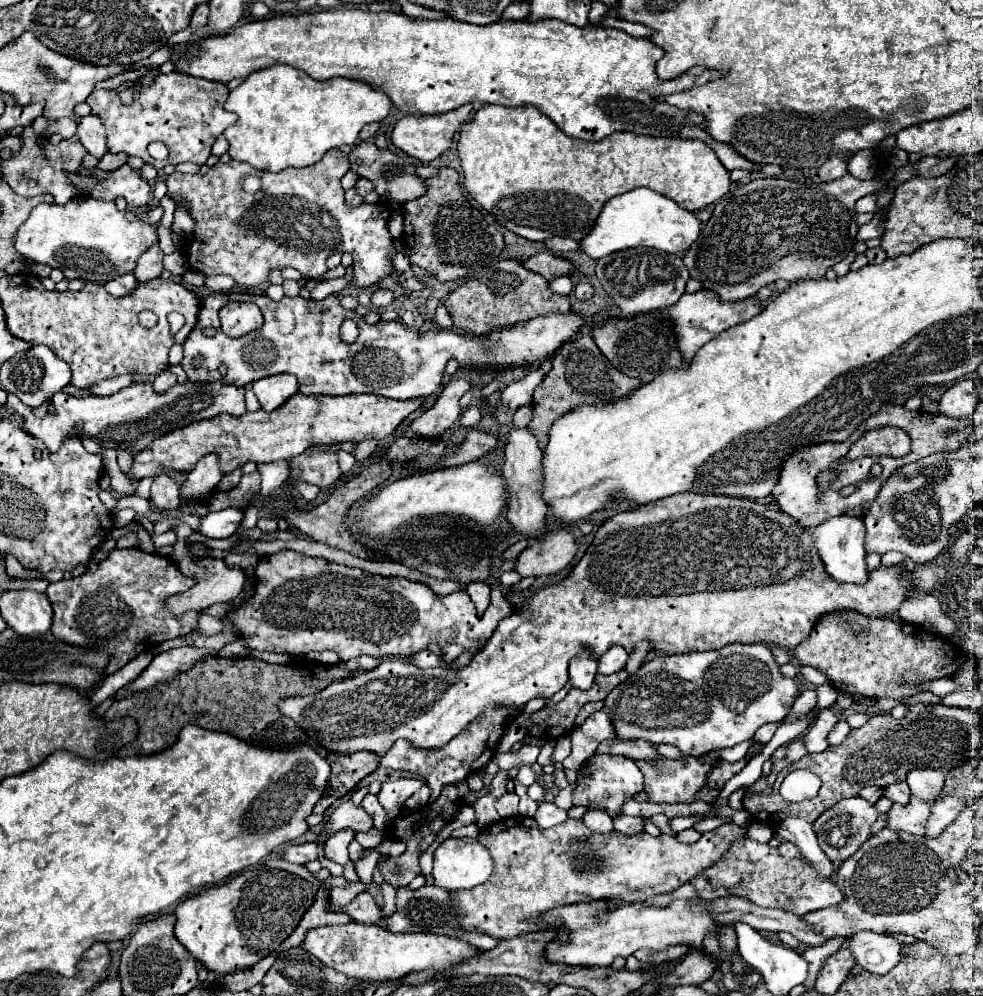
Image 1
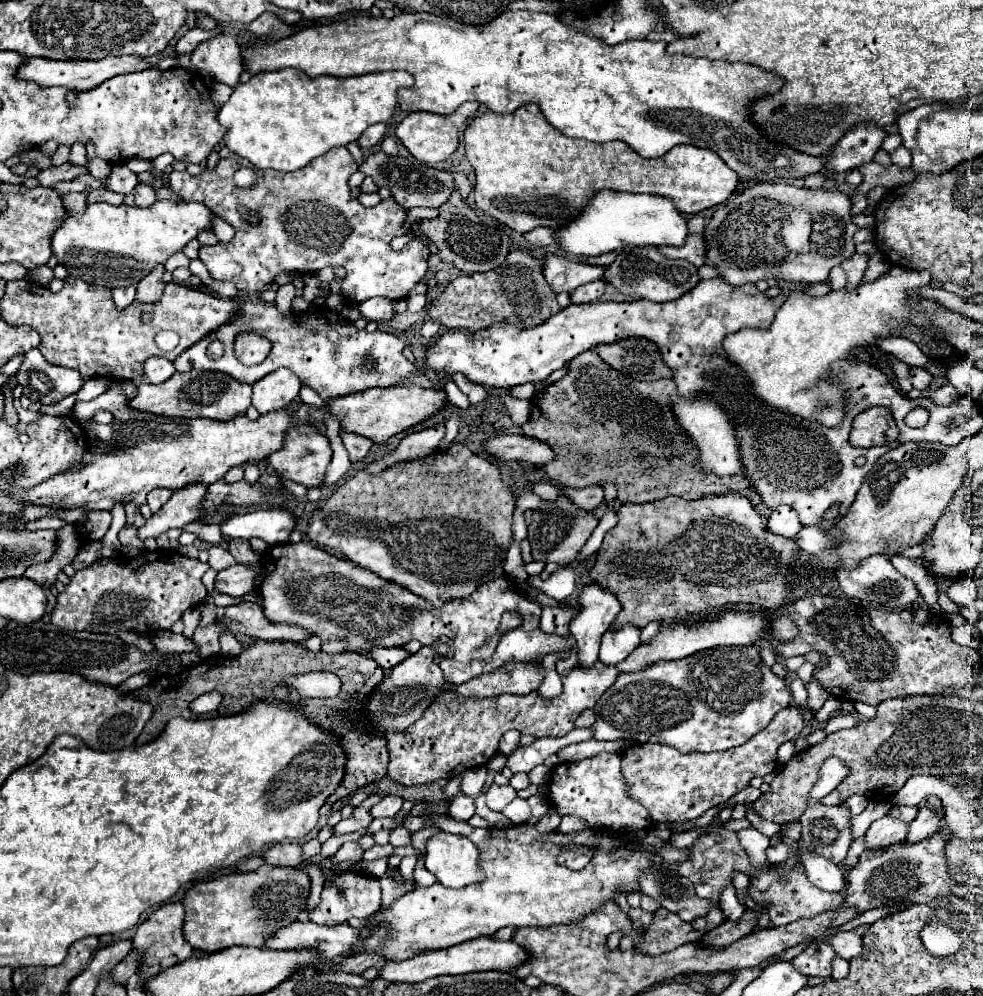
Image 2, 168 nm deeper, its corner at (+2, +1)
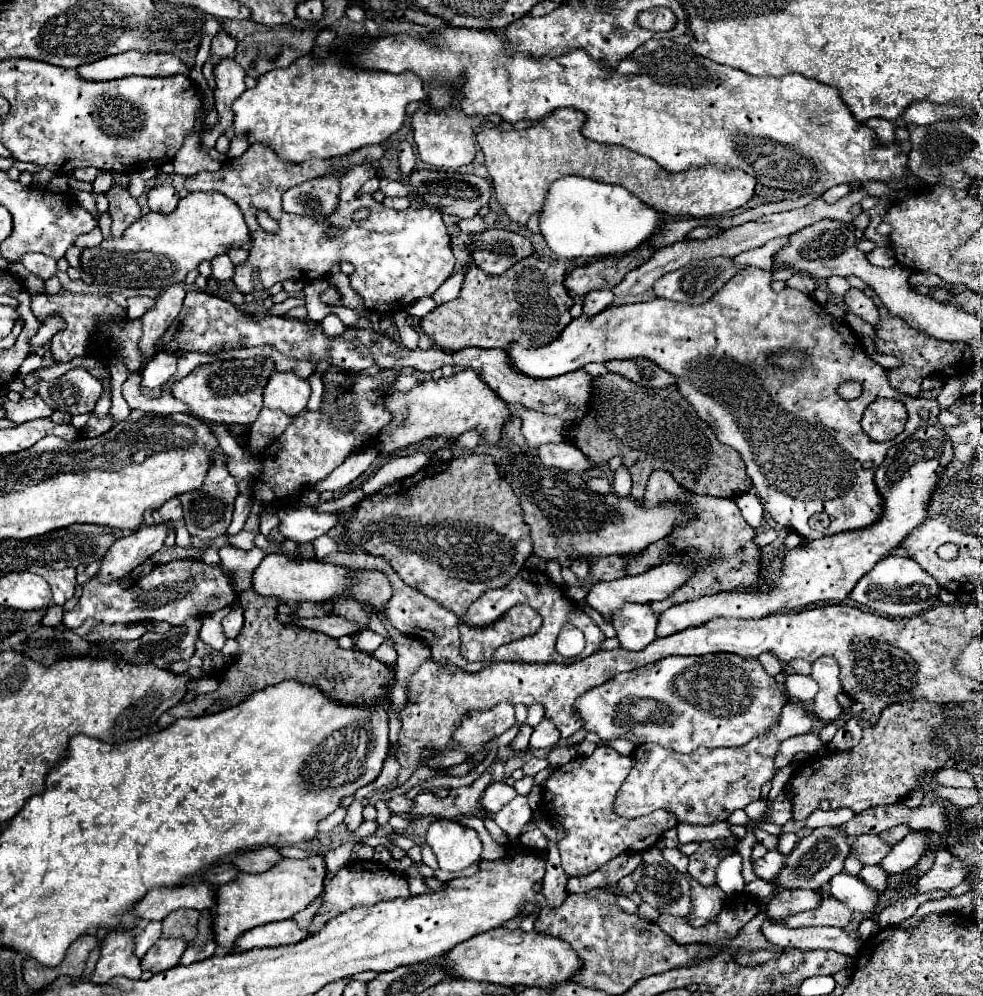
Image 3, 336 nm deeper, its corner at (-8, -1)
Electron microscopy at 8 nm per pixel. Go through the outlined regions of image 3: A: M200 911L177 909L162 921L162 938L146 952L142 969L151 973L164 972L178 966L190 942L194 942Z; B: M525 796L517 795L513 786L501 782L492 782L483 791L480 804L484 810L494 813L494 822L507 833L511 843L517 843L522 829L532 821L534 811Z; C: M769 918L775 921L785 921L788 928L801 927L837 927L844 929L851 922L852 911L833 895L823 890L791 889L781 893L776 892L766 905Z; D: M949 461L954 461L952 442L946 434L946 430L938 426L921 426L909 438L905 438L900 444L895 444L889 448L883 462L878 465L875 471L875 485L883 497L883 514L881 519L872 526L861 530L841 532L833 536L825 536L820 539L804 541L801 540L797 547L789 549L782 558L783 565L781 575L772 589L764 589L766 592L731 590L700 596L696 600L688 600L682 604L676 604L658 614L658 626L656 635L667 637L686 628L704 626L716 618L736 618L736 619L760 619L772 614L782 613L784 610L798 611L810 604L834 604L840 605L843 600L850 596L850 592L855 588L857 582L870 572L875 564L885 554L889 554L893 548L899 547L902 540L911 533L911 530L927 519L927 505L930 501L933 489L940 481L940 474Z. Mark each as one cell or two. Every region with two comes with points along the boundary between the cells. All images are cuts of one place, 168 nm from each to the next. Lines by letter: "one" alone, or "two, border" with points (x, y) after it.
A: two, border (162, 937), (182, 937), (189, 943)
B: two, border (518, 795), (515, 795), (494, 813)
C: two, border (825, 893), (814, 909), (793, 913), (784, 920)
D: one

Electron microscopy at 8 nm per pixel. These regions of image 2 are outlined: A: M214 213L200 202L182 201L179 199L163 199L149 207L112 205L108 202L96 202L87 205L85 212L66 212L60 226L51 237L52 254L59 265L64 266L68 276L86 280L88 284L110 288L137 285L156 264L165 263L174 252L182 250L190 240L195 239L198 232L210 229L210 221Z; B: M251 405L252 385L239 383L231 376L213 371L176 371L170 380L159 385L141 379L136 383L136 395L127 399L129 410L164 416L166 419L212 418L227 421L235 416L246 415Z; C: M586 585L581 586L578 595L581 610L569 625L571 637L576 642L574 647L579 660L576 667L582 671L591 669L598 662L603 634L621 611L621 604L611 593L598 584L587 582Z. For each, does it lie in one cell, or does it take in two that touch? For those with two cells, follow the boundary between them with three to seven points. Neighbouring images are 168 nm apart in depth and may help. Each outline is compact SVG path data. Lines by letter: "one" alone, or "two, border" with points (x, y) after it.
A: one
B: one
C: one

